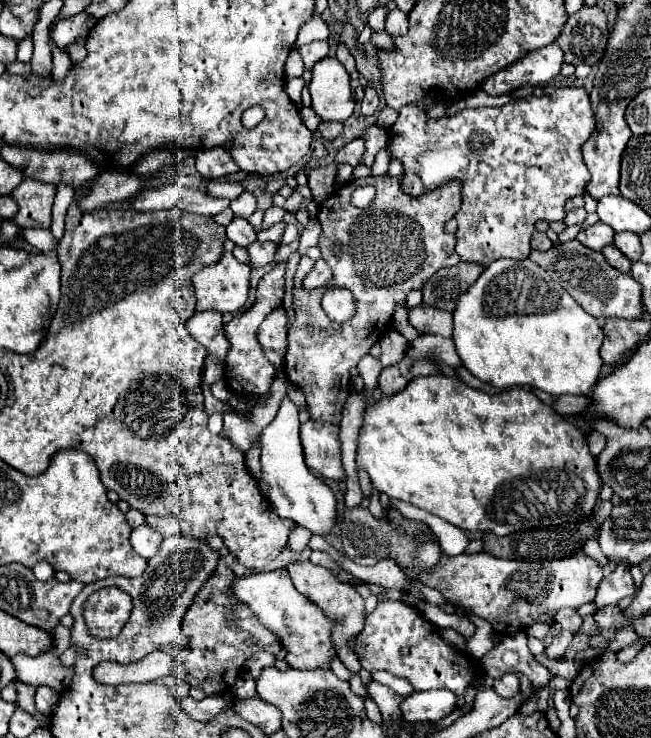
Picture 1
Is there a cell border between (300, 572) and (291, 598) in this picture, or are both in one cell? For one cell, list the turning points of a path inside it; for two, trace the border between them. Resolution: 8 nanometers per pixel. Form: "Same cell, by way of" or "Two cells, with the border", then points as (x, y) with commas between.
Two cells, with the border (286, 567), (293, 580), (293, 585), (315, 605), (318, 605), (323, 610), (323, 613), (334, 623), (332, 628), (332, 644), (336, 648), (336, 656)

